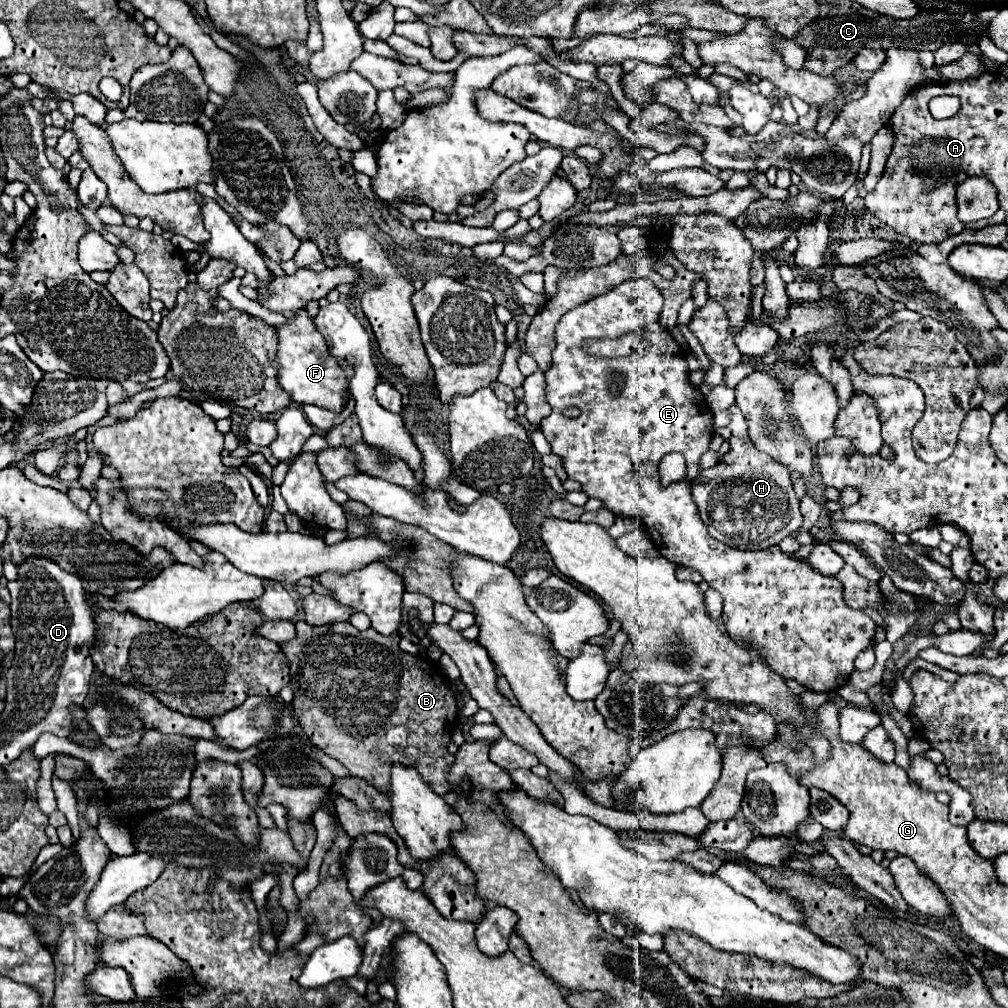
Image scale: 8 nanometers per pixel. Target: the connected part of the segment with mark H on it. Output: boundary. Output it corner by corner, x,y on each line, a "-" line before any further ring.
731,405
729,415
729,451
715,467
703,471
707,477
701,475
693,481
693,499
699,507
701,521
707,525
713,539
743,551
769,549
773,543
779,543
801,527
803,517
799,503
793,483
789,481
789,471
769,455
755,451
739,407

